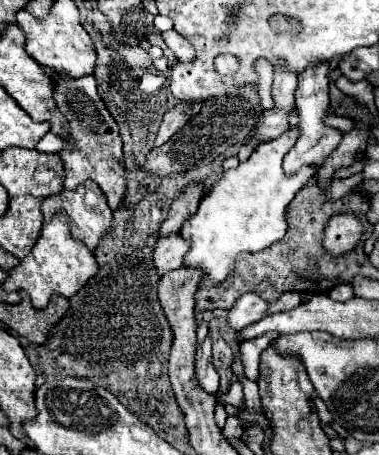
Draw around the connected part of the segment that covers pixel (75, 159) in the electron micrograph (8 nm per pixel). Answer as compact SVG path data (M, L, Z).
M49 71L53 79L53 93L57 109L65 115L71 135L65 139L65 149L57 155L63 161L65 169L65 187L75 189L79 183L93 179L107 197L111 209L119 207L119 201L125 193L125 169L123 169L123 143L115 119L105 109L93 75L69 77L65 71Z

